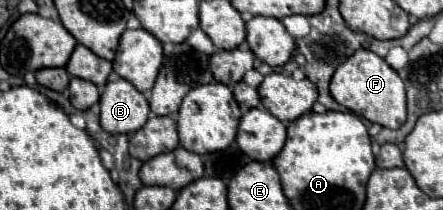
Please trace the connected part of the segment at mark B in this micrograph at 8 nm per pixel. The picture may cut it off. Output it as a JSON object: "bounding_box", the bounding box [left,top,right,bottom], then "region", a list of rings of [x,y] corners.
{"bounding_box":[100,79,148,133],"region":[[[126,79],[108,83],[100,95],[100,125],[108,133],[134,133],[148,119],[146,97]]]}

